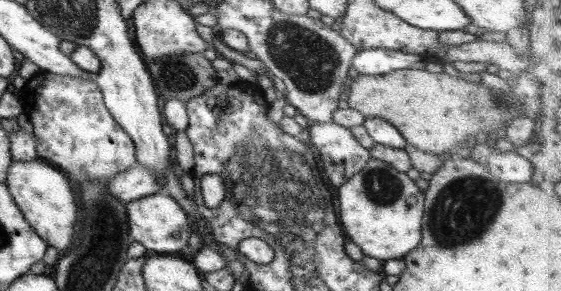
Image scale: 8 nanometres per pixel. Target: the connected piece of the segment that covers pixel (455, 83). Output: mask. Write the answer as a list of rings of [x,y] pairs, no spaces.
[[[401,69],[397,71],[392,71],[391,73],[385,75],[363,75],[359,74],[357,78],[350,80],[351,87],[349,87],[349,107],[363,114],[366,118],[369,117],[379,117],[388,121],[399,130],[399,133],[406,139],[406,143],[409,145],[414,145],[417,149],[420,149],[424,152],[429,152],[432,154],[444,155],[447,154],[453,147],[457,145],[457,143],[462,142],[463,139],[467,139],[469,135],[475,136],[480,131],[484,131],[489,133],[489,131],[497,131],[499,130],[505,123],[507,123],[507,127],[510,121],[513,121],[515,118],[525,116],[524,111],[522,111],[521,100],[517,99],[517,94],[515,91],[503,92],[501,90],[491,89],[487,87],[483,82],[475,83],[468,82],[461,76],[450,76],[445,72],[440,73],[431,73],[427,70],[423,69]]]

